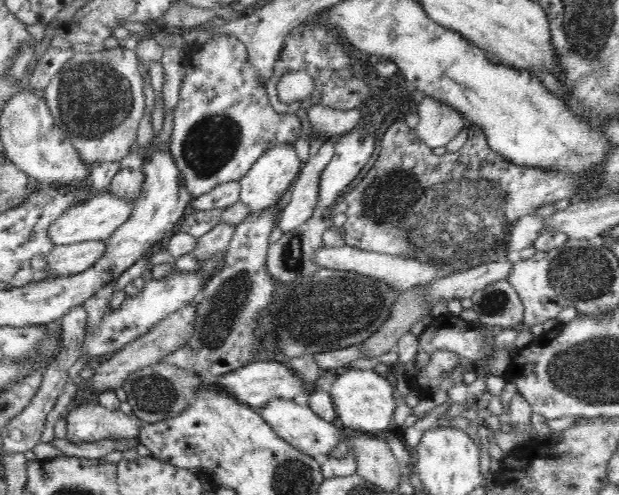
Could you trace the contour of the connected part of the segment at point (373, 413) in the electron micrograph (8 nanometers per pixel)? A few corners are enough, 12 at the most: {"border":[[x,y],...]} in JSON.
{"border":[[351,368],[329,389],[344,427],[380,434],[397,407],[387,375]]}

